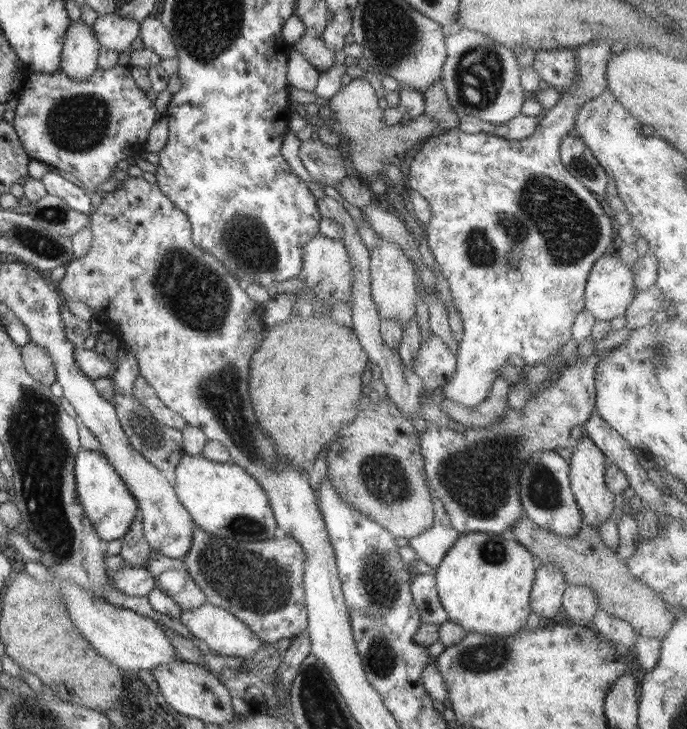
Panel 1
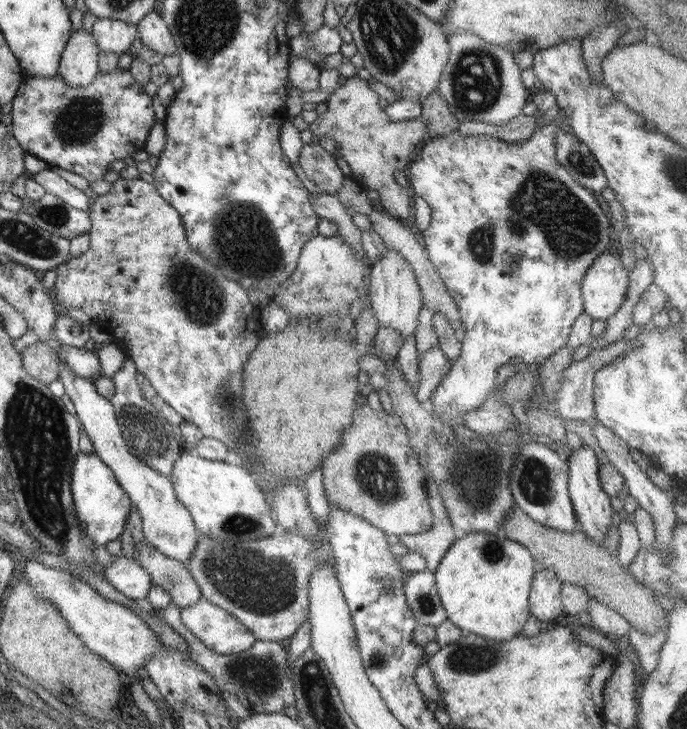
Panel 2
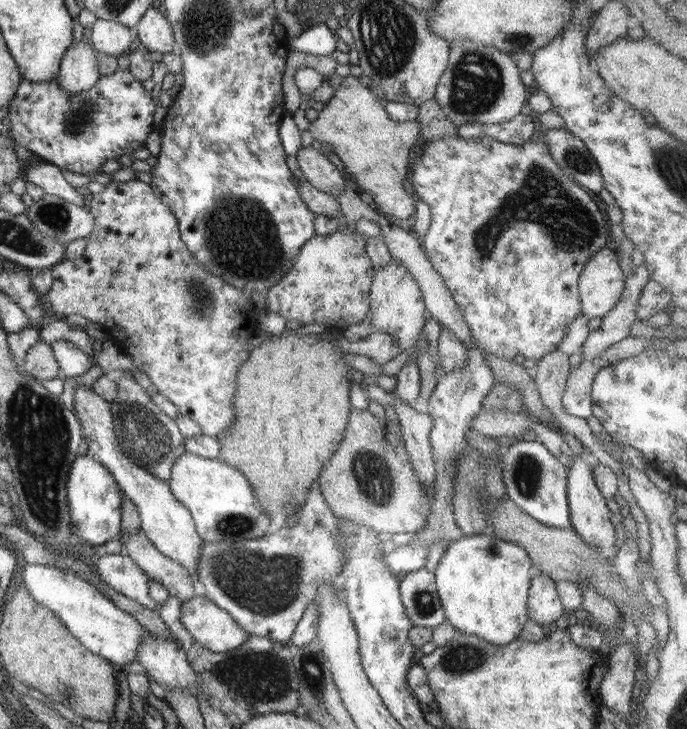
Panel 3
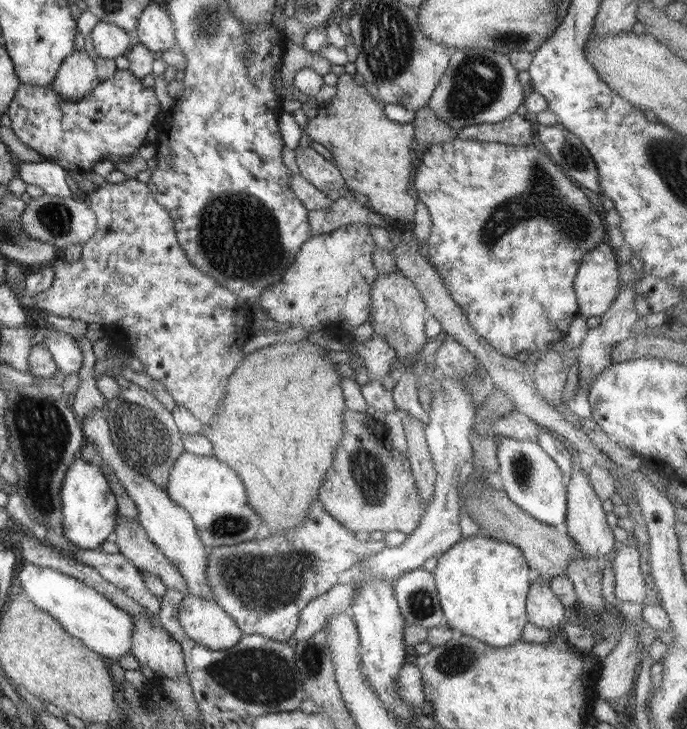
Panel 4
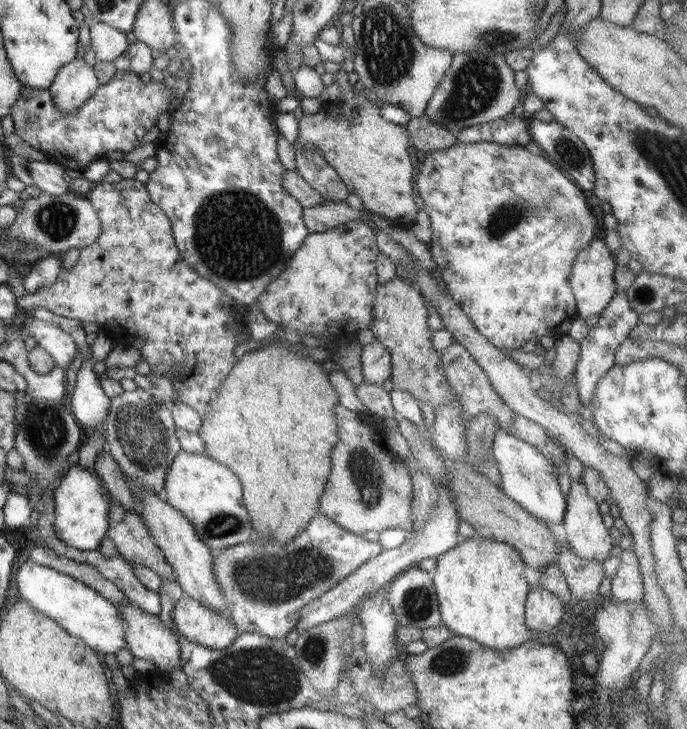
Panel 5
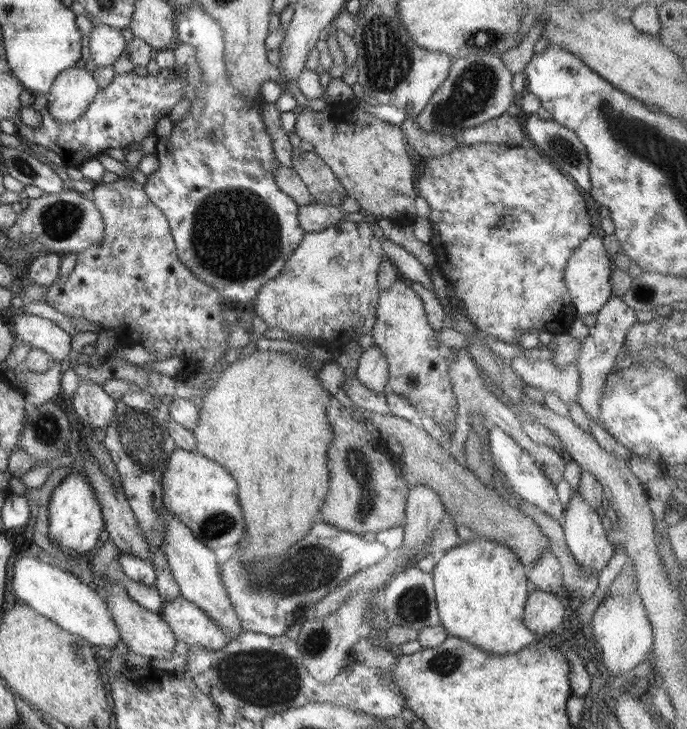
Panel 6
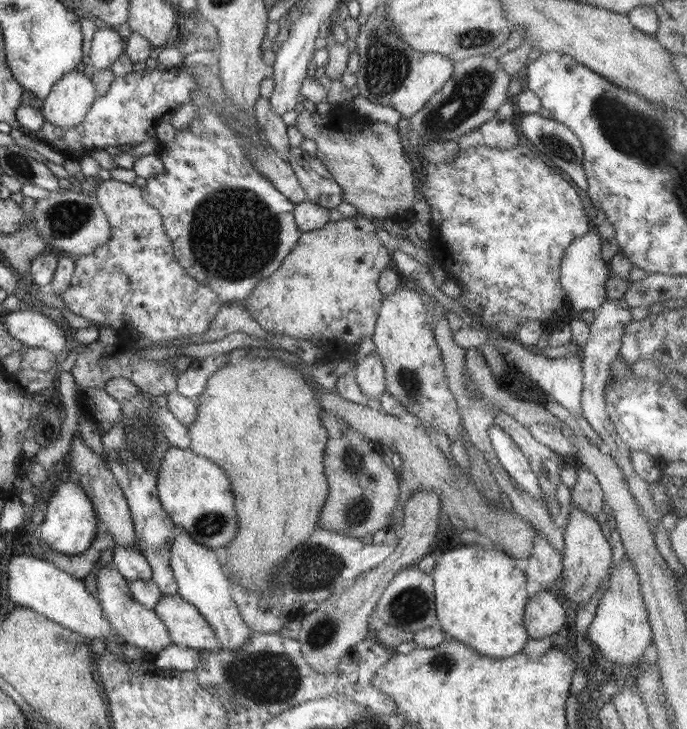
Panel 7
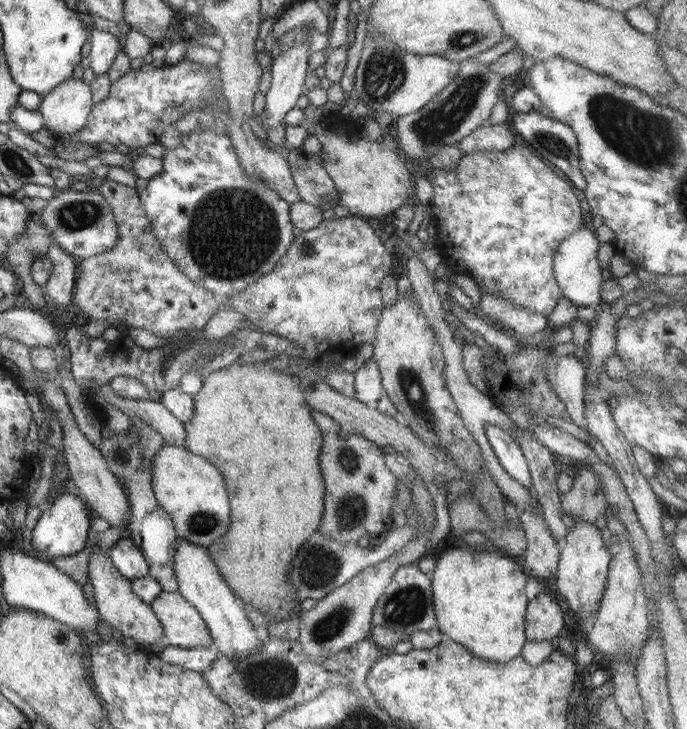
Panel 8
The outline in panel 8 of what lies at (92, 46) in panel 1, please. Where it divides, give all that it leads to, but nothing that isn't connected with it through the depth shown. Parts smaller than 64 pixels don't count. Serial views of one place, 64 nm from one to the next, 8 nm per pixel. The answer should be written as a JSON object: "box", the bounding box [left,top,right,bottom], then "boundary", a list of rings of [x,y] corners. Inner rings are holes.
{"box":[39,76,93,137],"boundary":[[[72,76],[43,98],[39,112],[48,130],[66,137],[85,127],[93,105],[90,86]]]}

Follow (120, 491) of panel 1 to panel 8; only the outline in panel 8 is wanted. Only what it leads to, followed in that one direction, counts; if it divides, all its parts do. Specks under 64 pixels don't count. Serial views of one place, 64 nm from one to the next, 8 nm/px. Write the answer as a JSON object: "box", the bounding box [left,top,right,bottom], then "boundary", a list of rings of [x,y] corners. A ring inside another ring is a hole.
{"box":[29,488,90,561],"boundary":[[[65,488],[56,494],[58,497],[51,503],[51,507],[40,515],[29,536],[31,551],[38,558],[48,561],[52,558],[78,554],[88,544],[90,521],[87,503],[78,493]]]}

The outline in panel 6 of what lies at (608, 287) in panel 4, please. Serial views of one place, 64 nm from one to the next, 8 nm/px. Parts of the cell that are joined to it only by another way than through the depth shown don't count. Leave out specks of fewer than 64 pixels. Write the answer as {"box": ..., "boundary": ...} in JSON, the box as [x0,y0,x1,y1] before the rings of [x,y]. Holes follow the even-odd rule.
{"box":[564,235,614,317],"boundary":[[[588,235],[570,255],[564,269],[564,282],[569,290],[576,316],[593,317],[612,297],[610,277],[614,269],[613,255],[606,252],[600,236]]]}

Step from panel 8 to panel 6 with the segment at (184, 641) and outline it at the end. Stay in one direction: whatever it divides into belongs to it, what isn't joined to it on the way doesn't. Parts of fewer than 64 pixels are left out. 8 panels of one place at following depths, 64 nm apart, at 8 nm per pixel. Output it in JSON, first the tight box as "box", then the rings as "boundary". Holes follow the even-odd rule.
{"box":[159,596,230,651],"boundary":[[[182,596],[163,602],[159,615],[170,626],[180,646],[201,646],[215,651],[230,642],[206,612]]]}

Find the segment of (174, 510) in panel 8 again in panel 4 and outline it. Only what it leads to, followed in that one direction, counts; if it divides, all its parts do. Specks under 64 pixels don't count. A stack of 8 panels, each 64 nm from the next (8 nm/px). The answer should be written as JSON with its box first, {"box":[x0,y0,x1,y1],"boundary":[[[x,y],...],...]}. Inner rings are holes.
{"box":[165,451,263,547],"boundary":[[[184,451],[169,472],[165,490],[170,500],[190,514],[200,540],[207,547],[250,542],[263,524],[260,515],[247,503],[242,479],[213,456],[198,456]]]}

